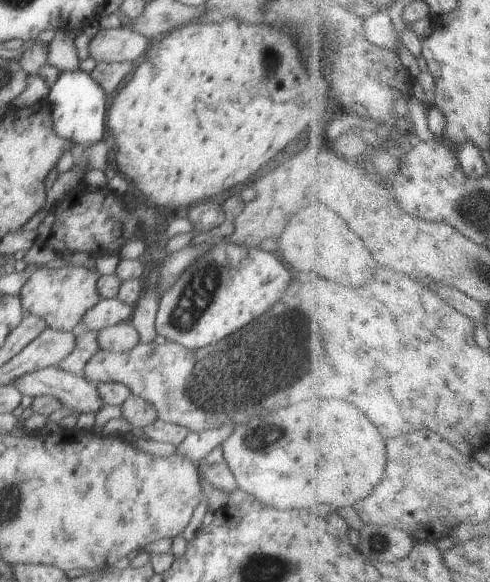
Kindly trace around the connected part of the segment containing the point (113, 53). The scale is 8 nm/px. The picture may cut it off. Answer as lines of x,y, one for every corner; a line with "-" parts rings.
129,27
100,29
89,43
88,50
95,63
119,63
139,59
149,49
148,39

